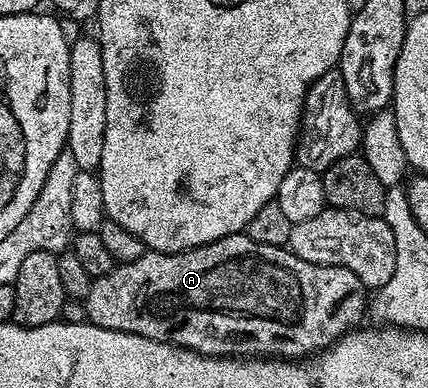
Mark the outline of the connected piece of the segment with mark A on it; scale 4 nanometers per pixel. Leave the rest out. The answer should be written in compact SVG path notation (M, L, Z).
M244 233L229 235L223 239L217 239L187 251L177 251L171 255L167 251L152 251L148 249L143 255L136 257L136 261L119 263L112 269L112 273L95 279L92 289L84 302L88 309L89 322L95 323L97 327L103 327L104 329L112 329L120 333L132 333L140 337L155 339L161 343L171 343L173 347L183 347L201 355L273 357L291 361L301 361L325 351L337 339L341 339L349 331L355 330L363 322L361 319L365 320L368 315L368 289L362 284L360 277L356 277L356 273L352 273L352 269L333 267L332 265L316 265L312 261L304 261L300 257L296 257L286 247L260 245L260 241L252 241Z

